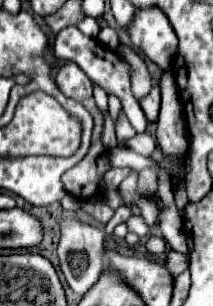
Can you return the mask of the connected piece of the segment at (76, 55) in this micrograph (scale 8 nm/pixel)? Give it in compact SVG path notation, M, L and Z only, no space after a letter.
M70 25L70 27L64 27L56 41L54 41L54 55L58 59L70 59L74 61L86 75L88 79L92 79L94 85L102 87L108 95L116 95L120 101L122 101L122 107L124 107L124 113L128 117L128 121L132 123L134 129L146 129L146 117L144 113L140 111L140 105L138 101L134 99L132 91L130 91L130 73L128 73L128 67L120 61L120 57L116 53L112 53L108 47L102 47L96 39L90 39L86 35L82 35L82 31L78 31L78 27Z

